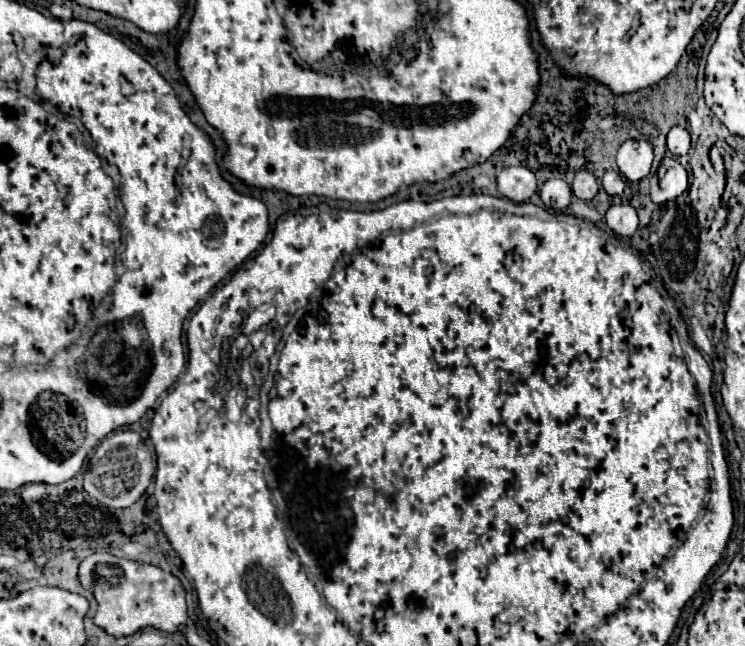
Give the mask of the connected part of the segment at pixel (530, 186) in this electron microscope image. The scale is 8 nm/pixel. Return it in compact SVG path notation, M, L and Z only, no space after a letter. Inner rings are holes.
M523 166L503 168L497 176L499 192L513 202L529 202L529 198L537 192L535 174Z

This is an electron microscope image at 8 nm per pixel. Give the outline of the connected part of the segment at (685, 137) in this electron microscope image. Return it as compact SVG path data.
M673 126L667 134L667 148L671 154L675 156L685 156L691 148L691 140L689 140L689 132L681 126Z

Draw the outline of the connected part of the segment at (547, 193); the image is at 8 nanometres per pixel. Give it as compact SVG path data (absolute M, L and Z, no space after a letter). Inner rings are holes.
M551 178L547 180L541 190L539 190L539 196L543 200L543 204L555 212L561 212L569 206L571 198L573 198L573 192L571 192L571 186L559 178Z

